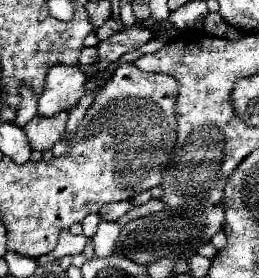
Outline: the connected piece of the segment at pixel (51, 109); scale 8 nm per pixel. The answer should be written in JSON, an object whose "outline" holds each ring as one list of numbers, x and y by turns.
{"outline":[[58,64,48,70,46,86,38,102,38,114,54,116,62,110,70,110,86,94,86,74,80,66]]}

